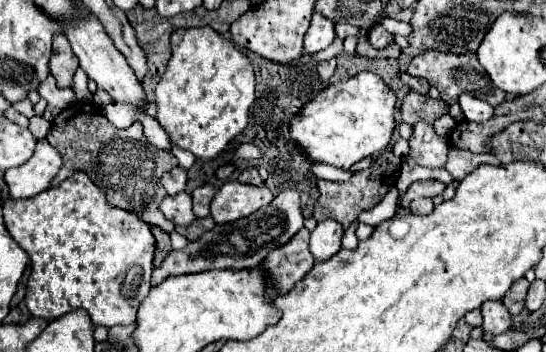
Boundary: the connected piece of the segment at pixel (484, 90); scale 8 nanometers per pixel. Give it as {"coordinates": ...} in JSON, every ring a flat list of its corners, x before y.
{"coordinates":[[425,51,425,53,417,55,417,59,411,61,407,73,413,77,427,79,431,85,435,85,439,89,439,93,445,99,459,99,461,93,471,93,471,95,487,101,493,107,497,107,505,99,505,93,501,89,493,87,489,75,485,75,485,69,477,61,475,53,453,55,453,53,445,53,445,51]]}

